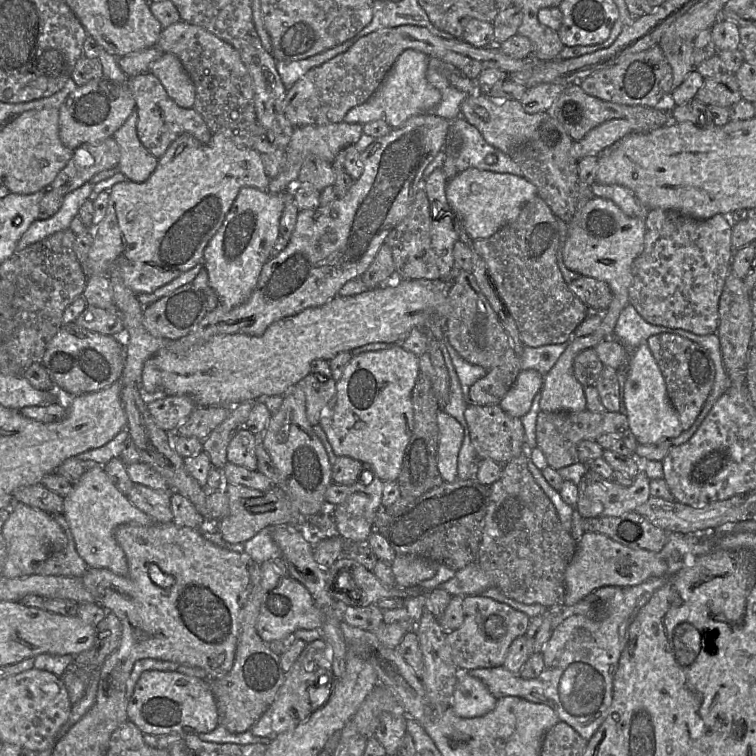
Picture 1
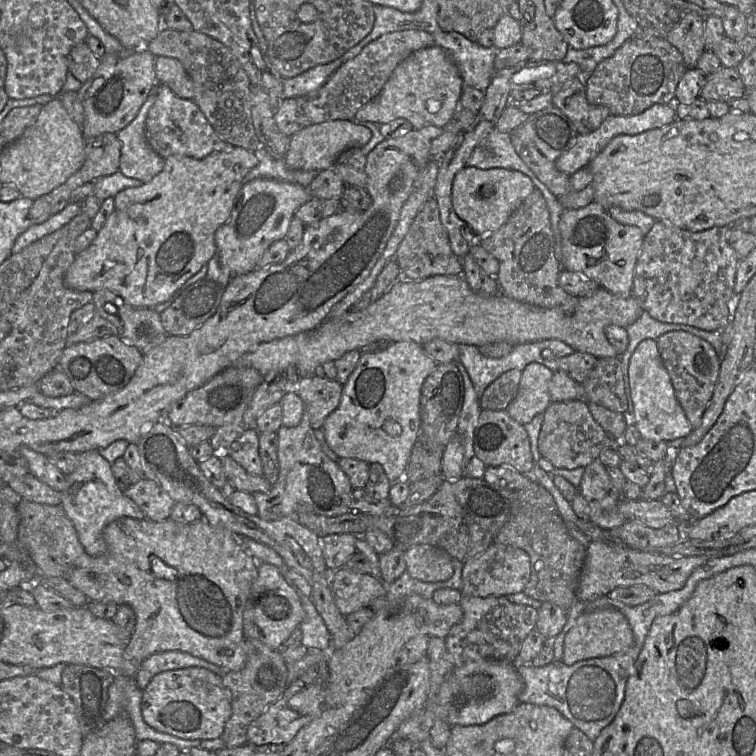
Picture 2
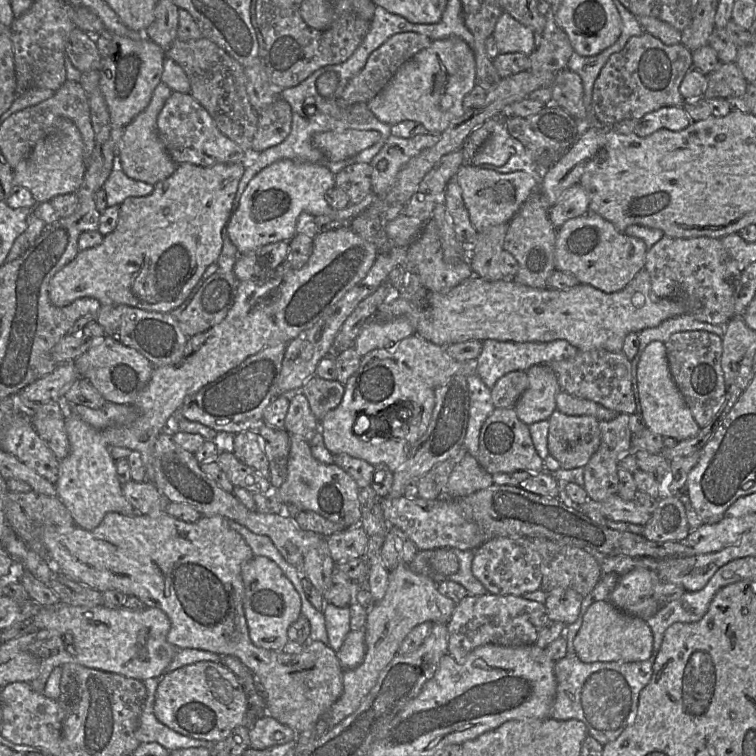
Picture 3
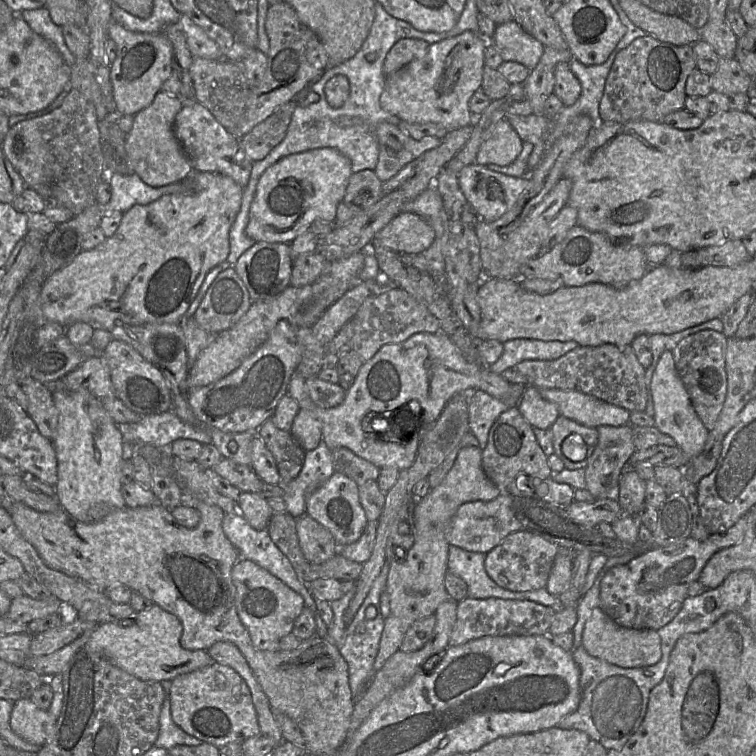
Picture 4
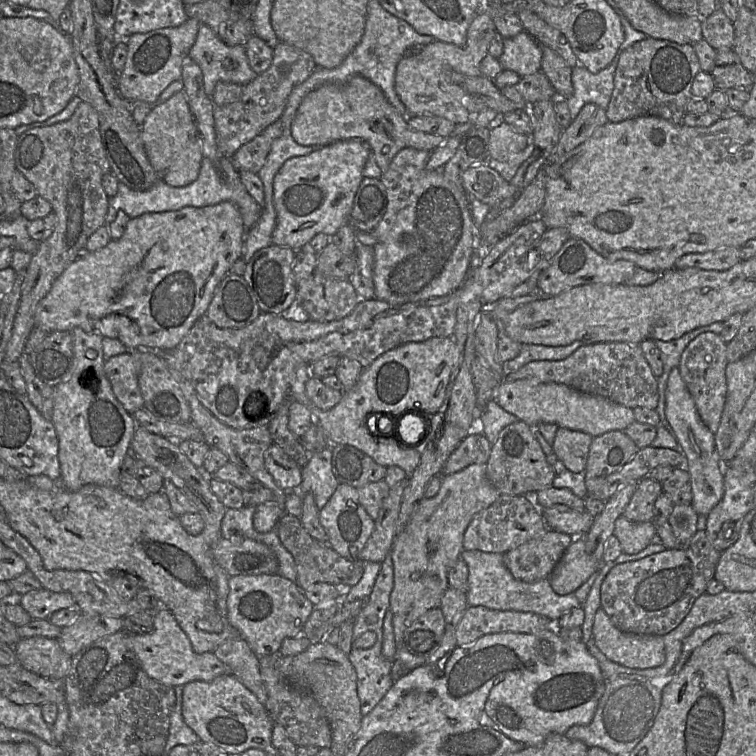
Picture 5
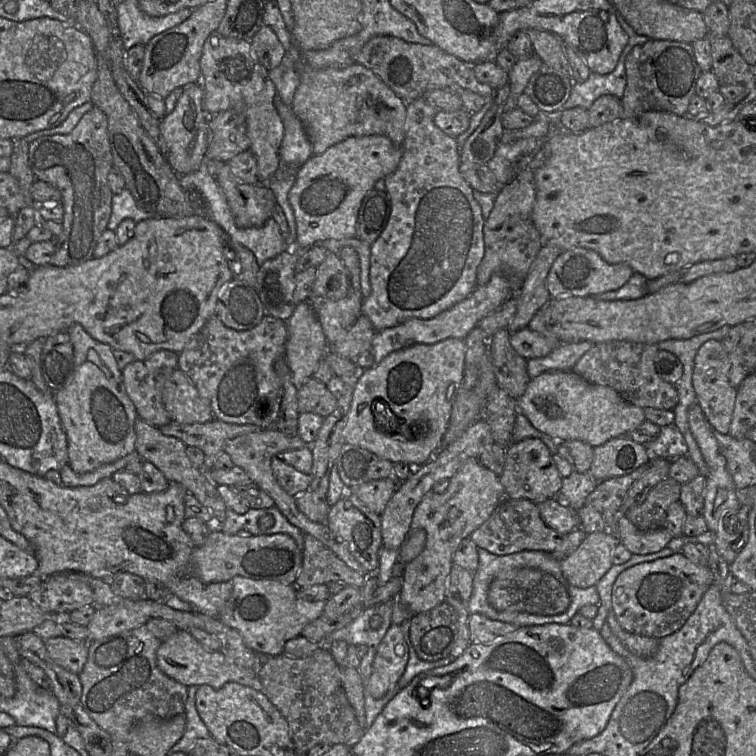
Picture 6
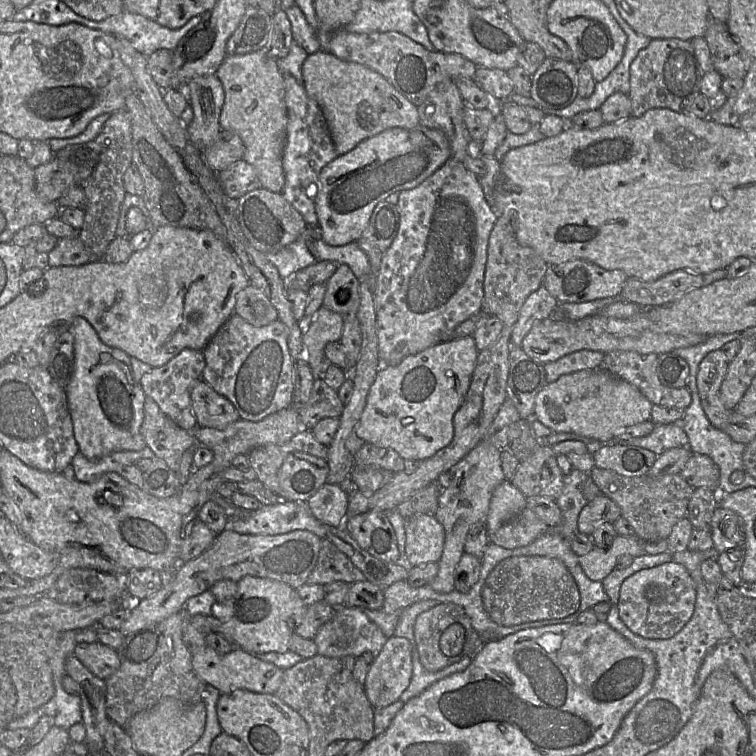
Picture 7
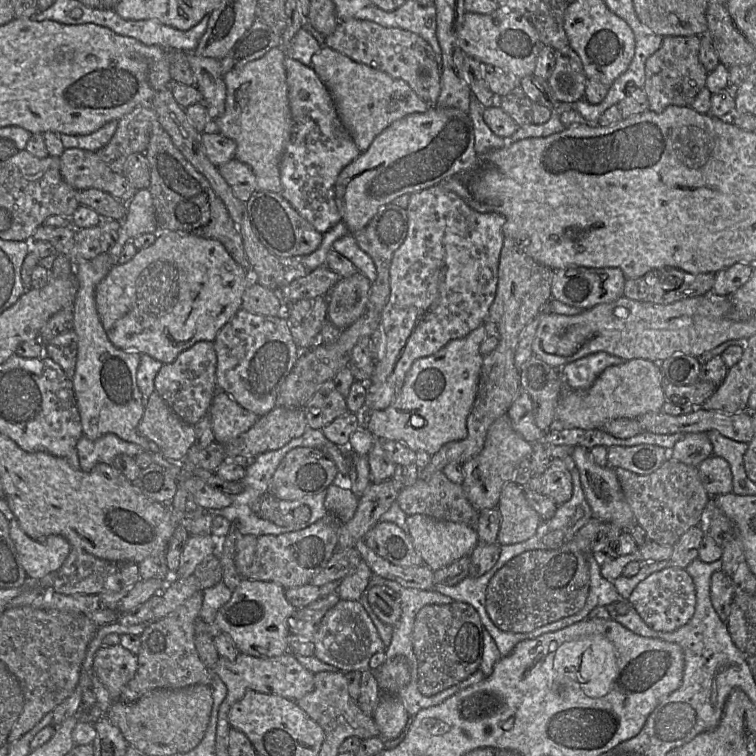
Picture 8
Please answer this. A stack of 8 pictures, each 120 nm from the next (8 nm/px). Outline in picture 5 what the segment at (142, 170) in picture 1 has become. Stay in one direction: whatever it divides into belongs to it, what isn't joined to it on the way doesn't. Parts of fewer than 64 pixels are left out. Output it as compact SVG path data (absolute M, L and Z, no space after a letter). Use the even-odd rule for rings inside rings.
M183 90L152 107L141 125L141 137L147 157L160 180L173 187L186 186L196 180L204 156L197 127Z

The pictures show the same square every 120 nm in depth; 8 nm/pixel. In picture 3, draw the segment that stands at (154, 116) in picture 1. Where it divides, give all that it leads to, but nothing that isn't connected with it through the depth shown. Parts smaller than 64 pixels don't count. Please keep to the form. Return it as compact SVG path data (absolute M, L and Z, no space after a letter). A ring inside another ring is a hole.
M172 91L157 117L157 131L166 151L175 163L192 163L202 167L221 163L247 163L250 156L225 136L208 111L190 93Z

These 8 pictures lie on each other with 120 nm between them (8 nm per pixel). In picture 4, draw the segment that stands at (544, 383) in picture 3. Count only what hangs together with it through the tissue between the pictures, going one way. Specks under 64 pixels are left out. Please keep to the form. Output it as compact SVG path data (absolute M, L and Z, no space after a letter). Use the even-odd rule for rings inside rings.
M526 386L517 407L534 428L551 429L561 415L558 406L544 399L540 389L535 386Z

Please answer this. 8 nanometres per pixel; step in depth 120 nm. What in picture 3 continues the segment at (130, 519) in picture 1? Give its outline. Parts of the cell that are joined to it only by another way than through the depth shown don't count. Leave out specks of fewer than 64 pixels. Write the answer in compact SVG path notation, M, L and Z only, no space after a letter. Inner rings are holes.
M76 415L68 416L65 425L70 452L60 461L59 479L55 487L58 498L70 513L74 524L83 530L93 531L101 525L108 513L129 517L138 514L124 496L116 461L112 458L109 445L100 430Z

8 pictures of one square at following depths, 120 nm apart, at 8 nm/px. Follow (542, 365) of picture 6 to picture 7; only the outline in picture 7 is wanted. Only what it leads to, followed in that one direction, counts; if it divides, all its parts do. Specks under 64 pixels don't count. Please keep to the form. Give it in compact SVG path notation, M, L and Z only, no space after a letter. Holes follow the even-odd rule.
M579 350L558 360L544 364L547 382L556 381L560 376L586 369L599 368L604 353L592 350Z

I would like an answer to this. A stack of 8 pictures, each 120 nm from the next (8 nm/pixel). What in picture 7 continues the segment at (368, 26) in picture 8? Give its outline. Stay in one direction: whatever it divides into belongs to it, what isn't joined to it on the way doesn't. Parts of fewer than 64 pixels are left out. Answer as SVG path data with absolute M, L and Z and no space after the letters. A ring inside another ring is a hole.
M345 29L335 31L325 51L341 60L356 62L378 72L414 105L425 101L435 86L444 79L467 78L475 80L478 68L457 53L429 51L408 36L395 32L352 33Z

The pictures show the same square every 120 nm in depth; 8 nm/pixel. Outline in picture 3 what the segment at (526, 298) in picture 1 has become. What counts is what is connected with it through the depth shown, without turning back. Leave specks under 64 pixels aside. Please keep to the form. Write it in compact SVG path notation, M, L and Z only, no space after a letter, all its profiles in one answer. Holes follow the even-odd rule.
M534 190L508 223L503 248L515 257L519 269L514 277L506 278L513 278L515 282L529 287L546 289L548 278L556 270L556 238L557 229L549 220L547 208L542 206L540 191Z

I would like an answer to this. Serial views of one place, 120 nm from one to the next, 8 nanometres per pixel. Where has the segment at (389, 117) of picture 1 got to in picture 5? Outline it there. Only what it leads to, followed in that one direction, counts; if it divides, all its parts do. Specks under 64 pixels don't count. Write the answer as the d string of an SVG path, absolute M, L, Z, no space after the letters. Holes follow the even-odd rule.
M482 12L471 22L464 46L434 41L423 48L408 50L396 67L395 90L409 115L439 116L456 125L470 120L470 112L464 106L464 97L467 93L451 80L451 73L480 76L480 63L489 54L489 45L495 33L493 18L486 12Z

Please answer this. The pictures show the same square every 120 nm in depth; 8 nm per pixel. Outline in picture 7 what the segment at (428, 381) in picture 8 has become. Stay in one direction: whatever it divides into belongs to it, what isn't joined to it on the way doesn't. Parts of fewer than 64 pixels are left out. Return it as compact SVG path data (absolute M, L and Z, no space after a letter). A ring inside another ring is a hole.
M471 335L409 355L398 365L382 366L353 432L365 443L395 450L404 460L433 456L453 440L453 418L470 387L478 353Z

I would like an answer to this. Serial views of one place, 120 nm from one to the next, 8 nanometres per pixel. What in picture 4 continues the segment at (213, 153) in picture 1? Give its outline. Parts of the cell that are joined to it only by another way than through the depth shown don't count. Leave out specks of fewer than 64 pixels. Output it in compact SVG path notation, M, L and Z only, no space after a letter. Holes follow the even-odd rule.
M192 171L190 176L194 176L195 179L192 191L165 194L149 204L133 205L123 213L119 227L111 237L106 238L103 243L91 250L81 251L70 263L48 277L42 286L39 297L40 306L45 317L65 327L75 322L86 322L92 325L94 329L100 328L109 332L116 325L116 321L129 325L180 323L184 319L185 312L196 297L207 273L218 264L227 260L230 250L229 232L240 210L243 195L243 187L226 175L209 171Z

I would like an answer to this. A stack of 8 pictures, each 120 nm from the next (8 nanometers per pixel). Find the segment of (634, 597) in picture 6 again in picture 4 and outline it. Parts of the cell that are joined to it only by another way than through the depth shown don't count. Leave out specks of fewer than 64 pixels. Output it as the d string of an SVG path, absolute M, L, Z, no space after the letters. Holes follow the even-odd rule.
M749 512L723 534L709 534L707 539L703 541L689 536L678 543L655 546L627 564L612 567L600 585L600 607L619 626L629 629L652 629L657 631L671 622L678 614L683 601L688 597L689 584L698 581L701 571L709 559L719 550L741 541L748 522Z

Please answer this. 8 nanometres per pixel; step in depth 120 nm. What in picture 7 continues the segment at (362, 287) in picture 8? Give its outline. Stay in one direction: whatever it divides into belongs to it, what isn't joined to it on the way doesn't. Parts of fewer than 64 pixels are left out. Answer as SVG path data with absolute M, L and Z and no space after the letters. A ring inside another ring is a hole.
M337 264L337 270L325 283L325 309L341 315L356 314L360 305L360 281L351 268Z

